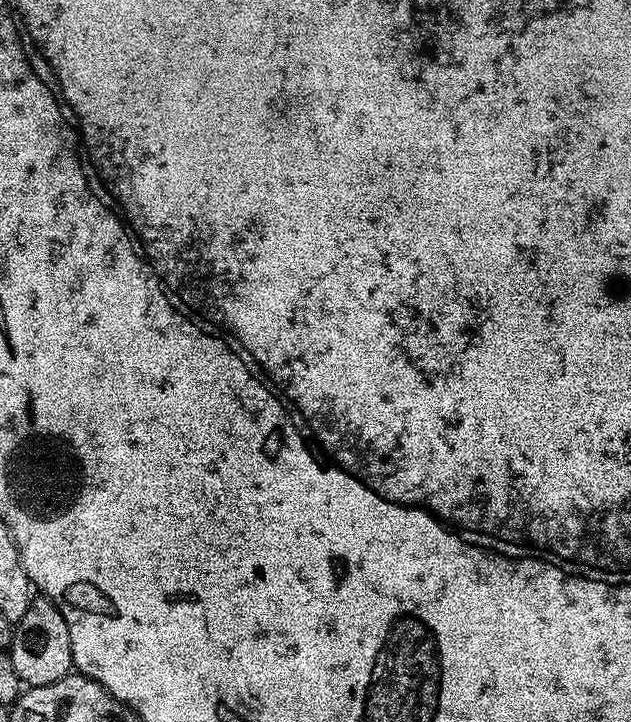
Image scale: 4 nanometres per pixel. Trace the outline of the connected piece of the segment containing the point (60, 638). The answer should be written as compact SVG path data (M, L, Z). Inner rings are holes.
M35 595L26 614L15 623L8 653L21 683L27 687L50 685L51 682L60 681L71 673L74 665L66 620L44 595Z

